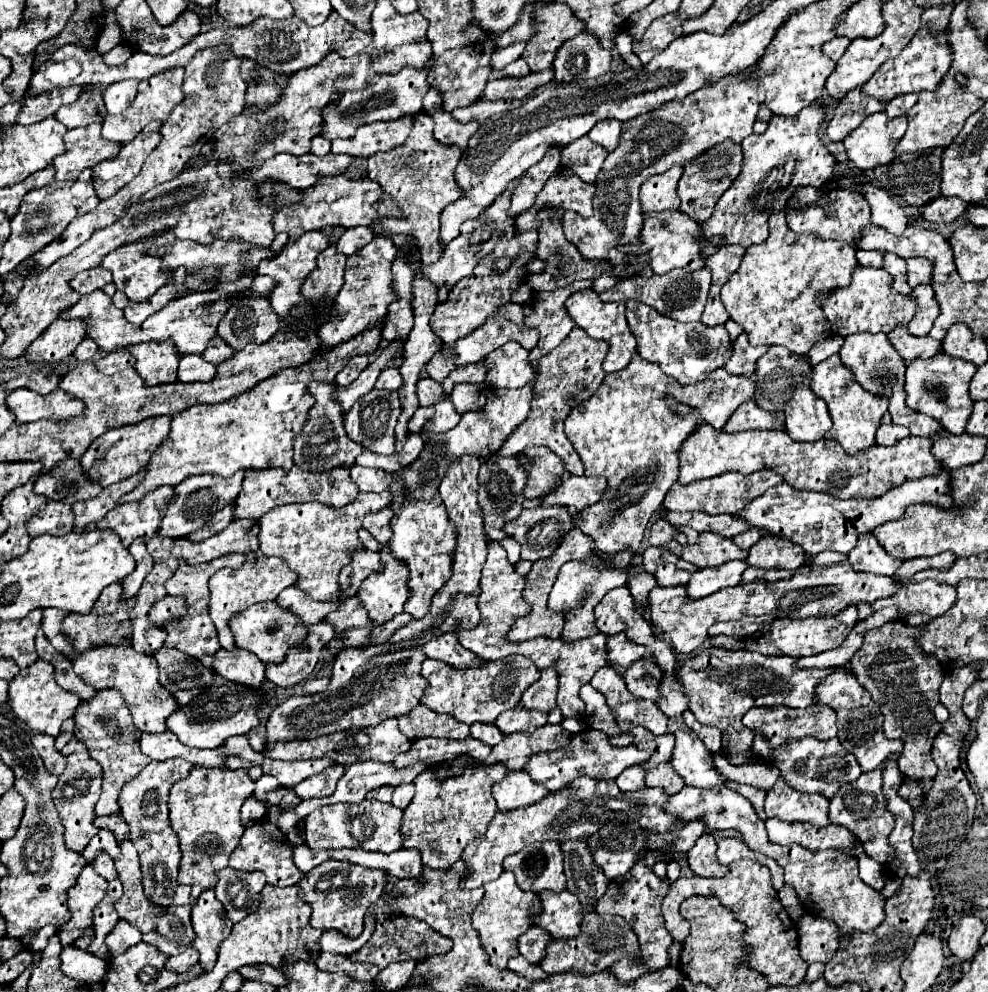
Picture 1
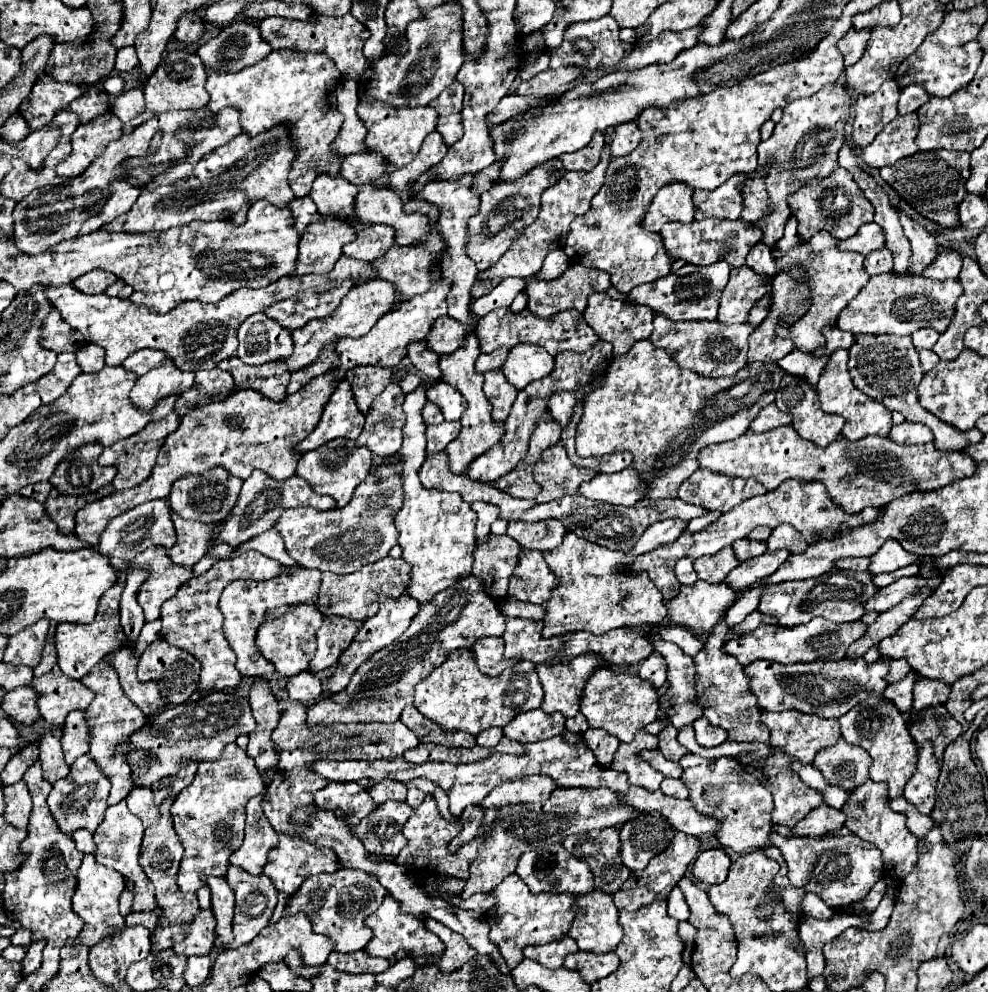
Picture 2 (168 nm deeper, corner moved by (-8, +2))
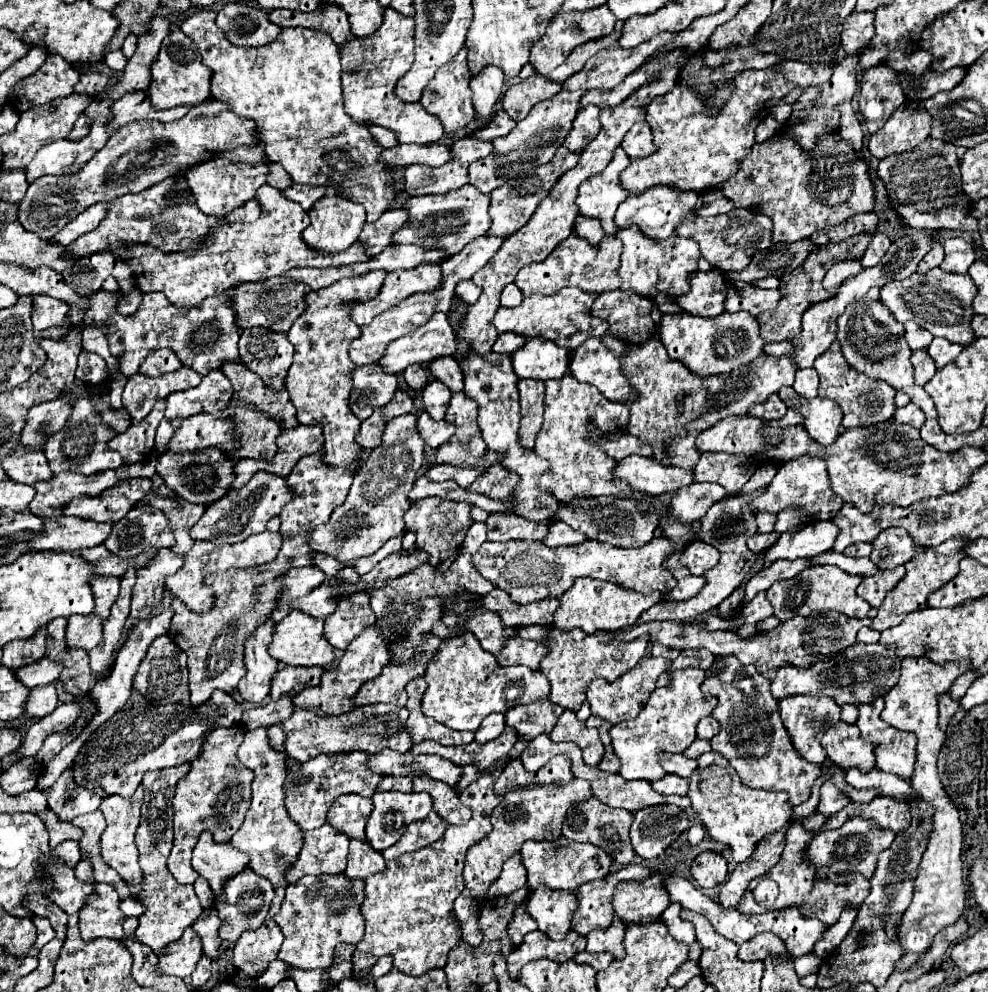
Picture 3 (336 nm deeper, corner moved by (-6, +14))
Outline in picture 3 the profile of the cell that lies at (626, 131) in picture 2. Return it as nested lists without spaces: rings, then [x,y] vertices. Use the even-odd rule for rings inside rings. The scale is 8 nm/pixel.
[[[637,123],[633,125],[623,141],[621,141],[621,149],[629,155],[629,159],[637,159],[637,157],[647,157],[649,153],[653,153],[653,137],[651,137],[651,129],[649,123]]]

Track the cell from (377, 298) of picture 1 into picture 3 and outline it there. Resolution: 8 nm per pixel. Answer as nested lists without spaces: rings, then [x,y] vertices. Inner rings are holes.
[[[463,185],[457,191],[449,191],[443,195],[419,195],[409,197],[405,207],[409,213],[409,221],[397,229],[393,235],[393,243],[413,243],[419,247],[443,249],[449,255],[455,255],[475,237],[481,237],[485,229],[489,229],[489,195],[473,189],[473,185]]]

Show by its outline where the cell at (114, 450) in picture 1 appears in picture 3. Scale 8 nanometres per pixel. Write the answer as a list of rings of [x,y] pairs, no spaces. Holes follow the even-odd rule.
[[[143,419],[135,421],[125,433],[115,435],[109,441],[109,449],[117,451],[123,455],[123,461],[127,463],[145,463],[149,461],[153,453],[153,443],[155,443],[155,433],[157,433],[157,421],[155,419]]]

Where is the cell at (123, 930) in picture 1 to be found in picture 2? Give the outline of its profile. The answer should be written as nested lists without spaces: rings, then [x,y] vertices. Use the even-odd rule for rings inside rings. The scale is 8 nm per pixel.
[[[131,913],[129,917],[127,917],[127,925],[131,927],[131,925],[143,925],[143,927],[147,927],[149,931],[153,931],[155,927],[157,927],[157,915],[155,913]]]

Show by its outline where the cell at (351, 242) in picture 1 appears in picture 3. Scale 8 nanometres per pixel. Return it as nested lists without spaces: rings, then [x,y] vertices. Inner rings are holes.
[[[389,209],[377,221],[363,225],[363,231],[361,231],[357,243],[365,247],[367,255],[377,255],[381,249],[391,245],[391,235],[405,221],[407,221],[407,213],[403,209]]]

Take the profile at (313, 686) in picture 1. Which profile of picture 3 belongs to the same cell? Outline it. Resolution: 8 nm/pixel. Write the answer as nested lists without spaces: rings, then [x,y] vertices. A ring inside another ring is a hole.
[[[283,667],[275,673],[271,681],[271,697],[279,699],[289,691],[301,691],[307,685],[317,685],[319,677],[325,669],[323,667]]]

